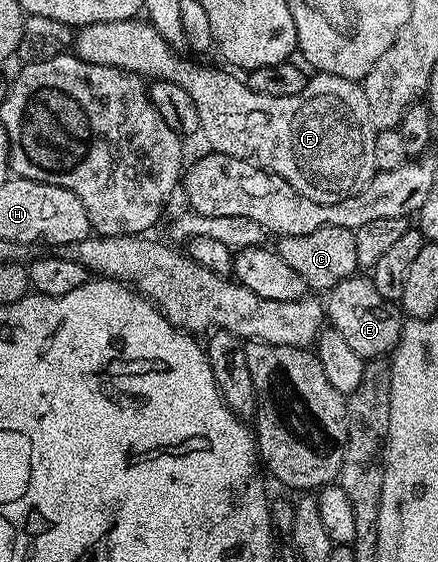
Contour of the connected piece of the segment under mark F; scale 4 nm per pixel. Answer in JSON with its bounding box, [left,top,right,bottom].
[73,17,377,201]

